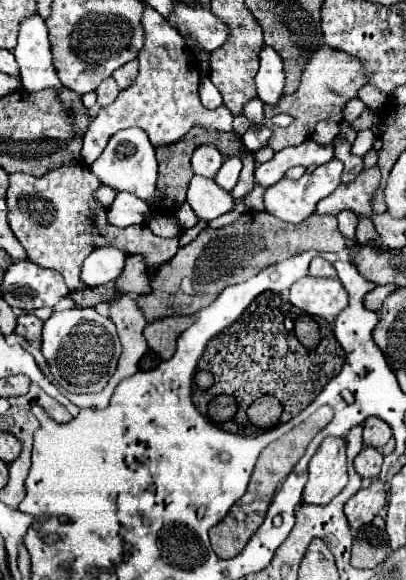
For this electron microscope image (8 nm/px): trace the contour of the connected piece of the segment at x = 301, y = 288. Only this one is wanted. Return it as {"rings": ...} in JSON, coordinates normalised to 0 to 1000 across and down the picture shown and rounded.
{"rings":[[[751,476],[717,493],[712,521],[761,545],[786,545],[815,555],[850,528],[855,503],[830,479]]]}

